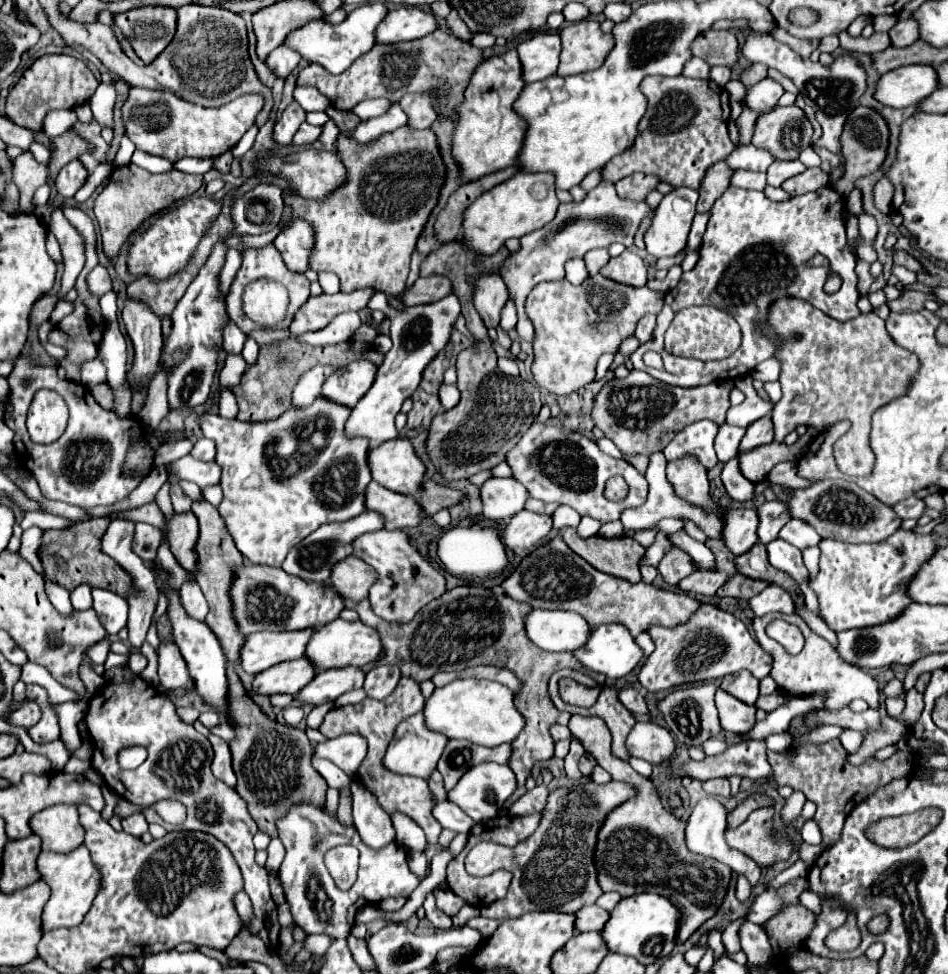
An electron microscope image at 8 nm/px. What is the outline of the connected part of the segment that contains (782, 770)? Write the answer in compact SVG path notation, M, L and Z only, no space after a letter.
M833 738L823 744L801 744L793 752L767 752L767 760L775 772L775 782L779 786L791 786L793 790L801 790L807 800L817 804L817 824L821 824L823 832L823 850L831 848L841 840L843 822L861 800L865 800L881 786L913 772L913 756L909 752L895 752L883 762L867 758L867 762L859 766L849 764L847 756L849 754L841 746L839 738Z

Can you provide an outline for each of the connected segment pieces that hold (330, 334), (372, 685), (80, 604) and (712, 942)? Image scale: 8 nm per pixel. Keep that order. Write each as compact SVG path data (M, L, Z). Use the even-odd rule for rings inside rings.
M347 312L337 316L329 326L325 326L323 330L317 332L309 332L309 334L301 334L299 340L305 340L307 344L313 346L327 346L327 344L339 344L343 340L349 340L355 330L361 326L361 318L357 312Z
M391 664L379 666L379 668L369 670L363 690L371 698L387 698L395 690L399 678L401 678L401 672L397 666L391 666Z
M81 584L71 592L71 604L75 610L89 610L91 608L91 586Z
M717 928L711 930L711 932L709 932L709 938L707 938L707 944L715 950L715 958L721 956L721 954L725 952L725 950L723 950L723 944L721 944L721 930L717 930Z

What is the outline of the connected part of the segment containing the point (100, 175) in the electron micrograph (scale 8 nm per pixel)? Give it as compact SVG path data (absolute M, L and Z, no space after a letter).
M99 164L99 168L97 168L89 178L87 178L85 186L83 186L75 196L73 196L75 202L77 202L77 204L83 204L83 202L85 202L85 200L95 192L95 188L107 180L107 176L109 176L115 168L117 168L115 164Z

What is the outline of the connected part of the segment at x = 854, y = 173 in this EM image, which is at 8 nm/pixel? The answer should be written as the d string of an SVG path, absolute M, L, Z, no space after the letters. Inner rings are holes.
M857 106L845 126L843 126L843 134L841 134L841 152L843 152L843 158L845 158L845 176L833 184L833 190L839 192L839 196L847 198L851 192L851 186L853 182L859 178L859 176L867 176L871 172L875 172L881 162L885 160L885 152L887 152L887 138L889 138L889 128L885 124L885 120L871 108L865 108L865 106Z

